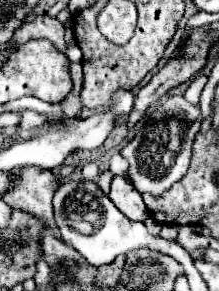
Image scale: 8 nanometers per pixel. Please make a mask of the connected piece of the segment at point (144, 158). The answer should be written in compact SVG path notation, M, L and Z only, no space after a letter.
M173 96L151 112L145 126L121 150L121 156L129 162L127 176L139 194L159 196L187 174L191 144L195 134L199 132L199 126L201 126L199 104L189 104L183 96Z

